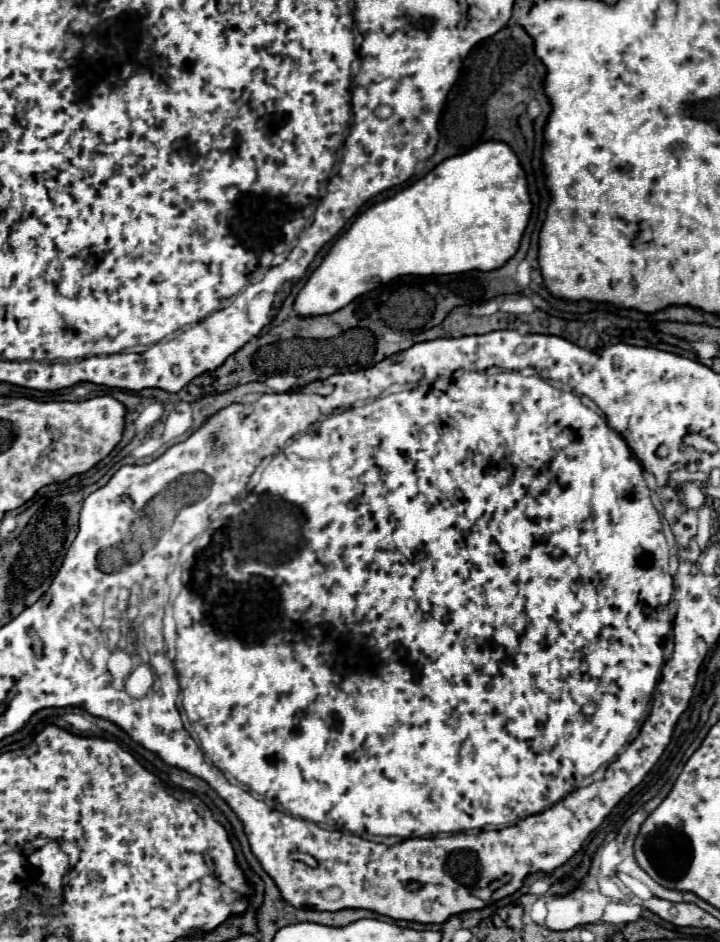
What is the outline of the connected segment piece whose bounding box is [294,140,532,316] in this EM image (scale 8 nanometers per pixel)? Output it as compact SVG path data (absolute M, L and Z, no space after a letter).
M482 142L464 154L446 158L424 178L406 186L396 196L362 212L354 224L336 240L322 264L312 272L294 302L294 310L300 316L332 314L350 304L354 298L374 290L376 282L372 282L372 278L376 276L380 282L390 282L406 274L442 276L470 270L496 270L516 254L530 212L532 202L528 196L526 176L516 154L504 142Z

